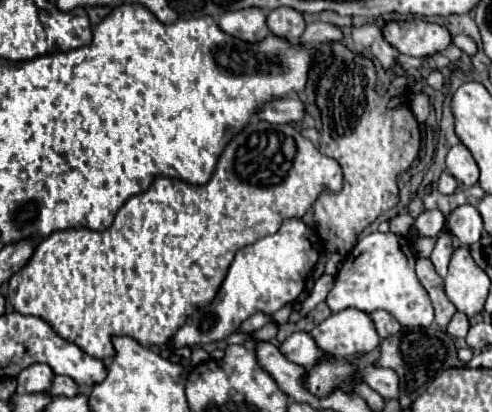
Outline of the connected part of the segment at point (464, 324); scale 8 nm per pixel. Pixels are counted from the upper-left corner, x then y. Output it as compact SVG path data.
M455 312L453 314L453 318L451 318L451 322L447 324L447 328L445 328L451 336L455 336L455 338L465 338L467 336L467 332L469 332L469 322L467 322L467 316L463 314L463 312Z

